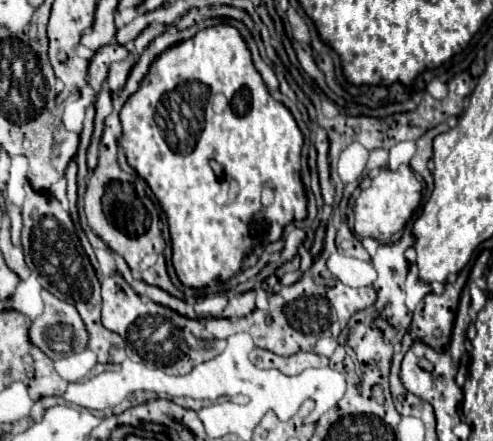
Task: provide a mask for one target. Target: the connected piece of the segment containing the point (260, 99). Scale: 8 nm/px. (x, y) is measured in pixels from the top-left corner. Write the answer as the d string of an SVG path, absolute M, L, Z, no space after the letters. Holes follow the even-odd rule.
M218 24L218 26L210 26L206 30L200 30L194 38L184 40L172 48L168 48L166 52L162 52L150 66L148 74L144 76L144 80L140 82L140 88L136 94L132 94L128 98L128 102L124 104L124 108L120 110L120 120L122 120L122 148L126 152L126 160L128 164L138 172L140 178L146 180L146 184L150 186L150 190L154 192L154 196L158 198L164 214L168 216L168 226L170 232L170 241L172 247L172 264L176 268L176 274L180 278L180 282L184 286L190 288L206 288L206 286L214 286L218 282L226 282L232 276L236 276L242 270L242 260L244 254L250 254L254 244L270 244L280 240L282 230L286 224L290 224L296 218L306 218L306 192L304 192L304 184L302 184L302 176L300 176L300 150L304 144L304 136L296 124L296 120L292 118L290 110L274 100L262 80L262 76L258 74L258 70L252 64L250 58L250 50L246 46L246 42L242 40L240 32L230 26L230 24ZM214 94L224 94L228 100L228 108L220 114L216 114L212 110L212 98ZM272 188L274 190L274 202L264 208L260 202L260 194L262 190Z

